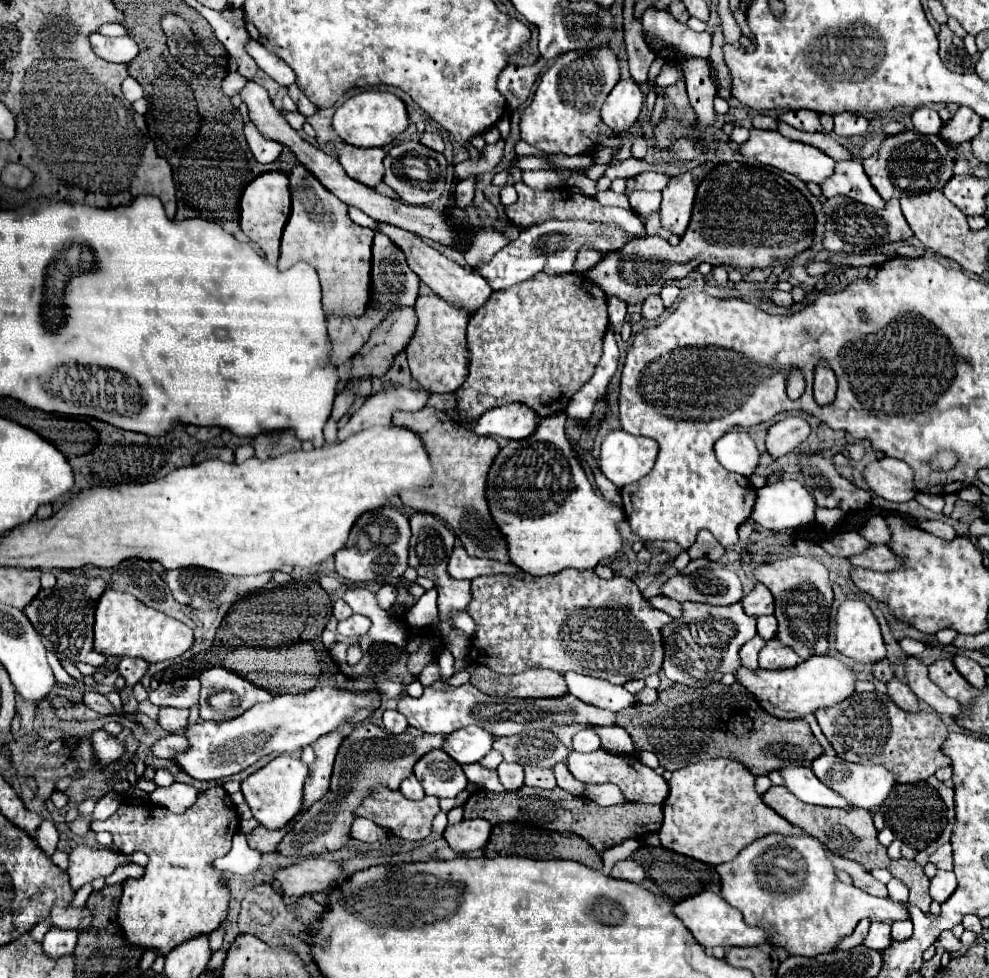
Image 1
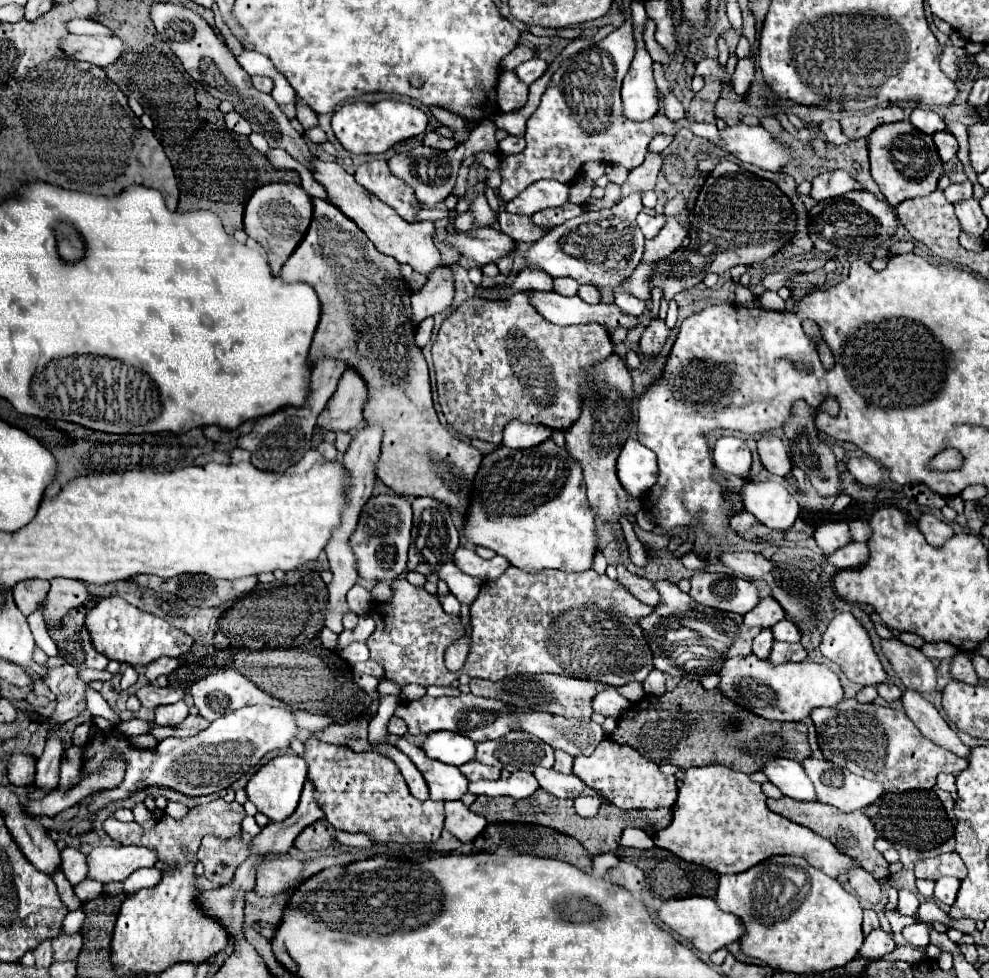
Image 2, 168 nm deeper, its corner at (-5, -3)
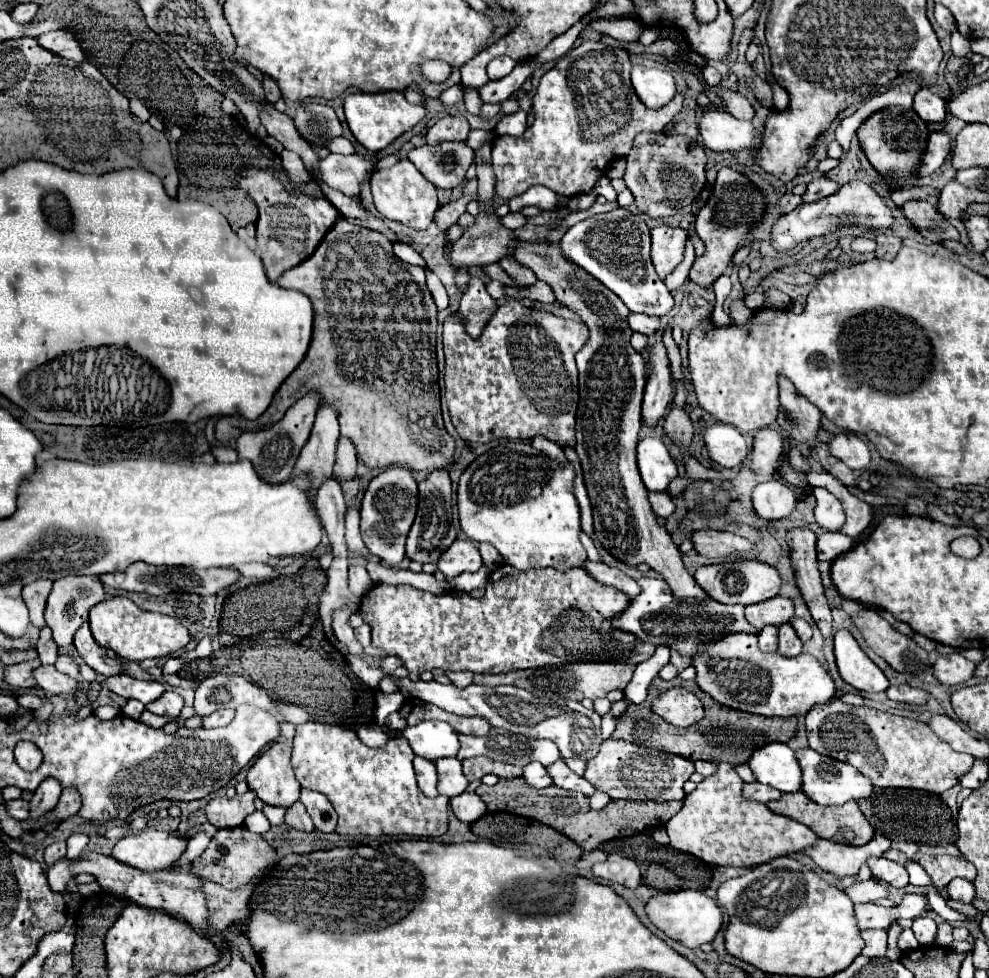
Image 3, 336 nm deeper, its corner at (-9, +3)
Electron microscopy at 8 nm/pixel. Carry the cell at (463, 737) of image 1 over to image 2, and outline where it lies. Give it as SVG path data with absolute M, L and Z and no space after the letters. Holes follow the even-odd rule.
M432 732L428 734L426 742L422 744L422 750L452 766L462 766L468 764L476 758L476 742L470 740L468 736L456 734L456 732Z

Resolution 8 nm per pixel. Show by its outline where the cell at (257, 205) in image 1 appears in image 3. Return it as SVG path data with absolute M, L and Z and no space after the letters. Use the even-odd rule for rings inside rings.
M262 174L260 180L250 188L250 198L254 198L260 218L256 222L256 242L258 242L258 254L264 262L266 276L274 284L286 270L298 266L312 254L326 232L336 224L340 218L338 210L326 200L312 200L304 194L296 194L292 190L286 190L274 176Z

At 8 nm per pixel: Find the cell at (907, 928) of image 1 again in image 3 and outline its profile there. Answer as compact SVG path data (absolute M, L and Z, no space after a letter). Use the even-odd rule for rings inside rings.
M930 916L914 918L912 930L914 930L916 940L920 942L920 946L930 946L930 944L934 944L934 936L936 936L936 922L934 922Z

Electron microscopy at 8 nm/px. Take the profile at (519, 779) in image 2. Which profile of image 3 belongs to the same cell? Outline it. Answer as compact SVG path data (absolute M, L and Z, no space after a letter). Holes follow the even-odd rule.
M530 762L528 766L524 766L524 780L532 786L532 788L548 788L552 786L552 778L546 772L546 768L540 762Z

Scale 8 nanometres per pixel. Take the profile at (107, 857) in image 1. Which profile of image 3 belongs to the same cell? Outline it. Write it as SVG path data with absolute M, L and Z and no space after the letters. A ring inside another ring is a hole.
M142 830L118 840L112 856L138 870L156 872L172 868L184 854L186 846L188 838L176 832Z

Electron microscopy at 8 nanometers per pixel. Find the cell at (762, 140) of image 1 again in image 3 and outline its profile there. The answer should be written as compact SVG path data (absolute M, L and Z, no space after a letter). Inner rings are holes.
M706 110L700 116L700 136L704 146L714 152L754 150L754 126L746 120L736 120L724 110Z

